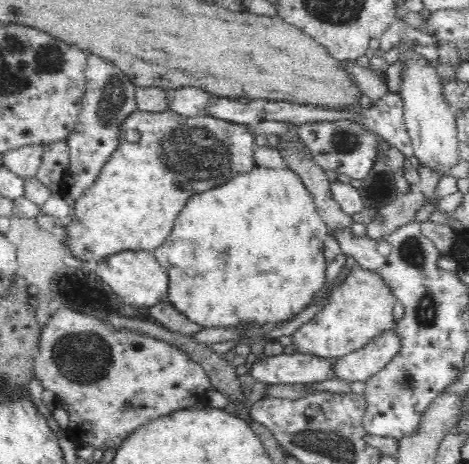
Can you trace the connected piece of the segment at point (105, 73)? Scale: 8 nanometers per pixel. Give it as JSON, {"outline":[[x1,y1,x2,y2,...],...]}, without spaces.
{"outline":[[84,51,86,89,79,120,65,140,70,147,70,162,64,176,64,192,67,202,74,203,83,196,83,191,99,176,103,164,109,160,119,144,118,126,136,108,137,86,117,65,103,57]]}

